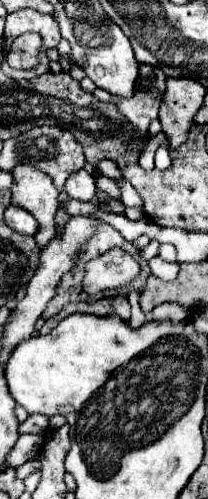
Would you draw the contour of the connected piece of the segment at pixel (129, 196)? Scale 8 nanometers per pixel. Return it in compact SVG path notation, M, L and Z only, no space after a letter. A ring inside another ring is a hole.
M120 180L118 182L120 190L122 190L122 204L124 206L134 206L134 208L140 208L142 210L142 198L136 194L136 190L132 188L132 184L128 184L128 180Z

